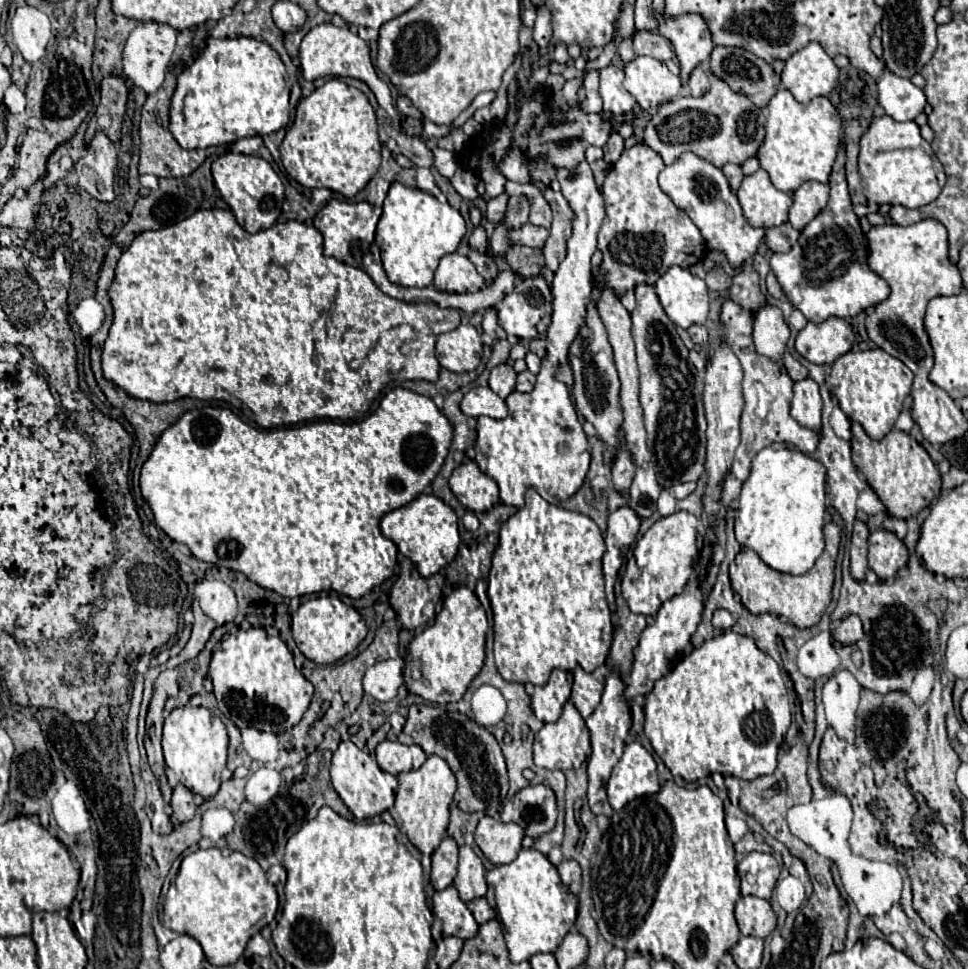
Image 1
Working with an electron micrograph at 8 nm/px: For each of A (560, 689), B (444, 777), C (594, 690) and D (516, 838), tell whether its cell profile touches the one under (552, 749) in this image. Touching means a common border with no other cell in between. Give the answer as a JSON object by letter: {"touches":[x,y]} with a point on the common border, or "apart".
{"A":{"touches":[560,716]},"B":"apart","C":{"touches":[577,709]},"D":"apart"}

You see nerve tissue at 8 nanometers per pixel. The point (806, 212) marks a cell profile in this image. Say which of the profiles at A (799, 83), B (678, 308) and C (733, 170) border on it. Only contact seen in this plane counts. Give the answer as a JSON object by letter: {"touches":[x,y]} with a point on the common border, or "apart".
{"A":"apart","B":"apart","C":"apart"}

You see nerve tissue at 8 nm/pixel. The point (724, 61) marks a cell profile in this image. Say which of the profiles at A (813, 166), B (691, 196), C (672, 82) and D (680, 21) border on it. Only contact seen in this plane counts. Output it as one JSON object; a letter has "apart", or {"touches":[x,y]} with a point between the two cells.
{"A":{"touches":[772,96]},"B":"apart","C":"apart","D":{"touches":[710,54]}}

